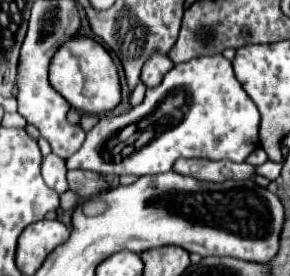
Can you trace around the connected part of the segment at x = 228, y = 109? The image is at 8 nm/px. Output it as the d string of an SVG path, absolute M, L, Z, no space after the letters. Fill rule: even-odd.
M223 55L195 57L175 65L161 81L161 85L147 89L141 105L127 115L99 117L97 125L87 133L85 143L67 159L67 169L89 169L103 175L157 175L173 167L179 157L229 159L243 163L247 155L259 145L259 111L249 95L235 79L231 63Z

